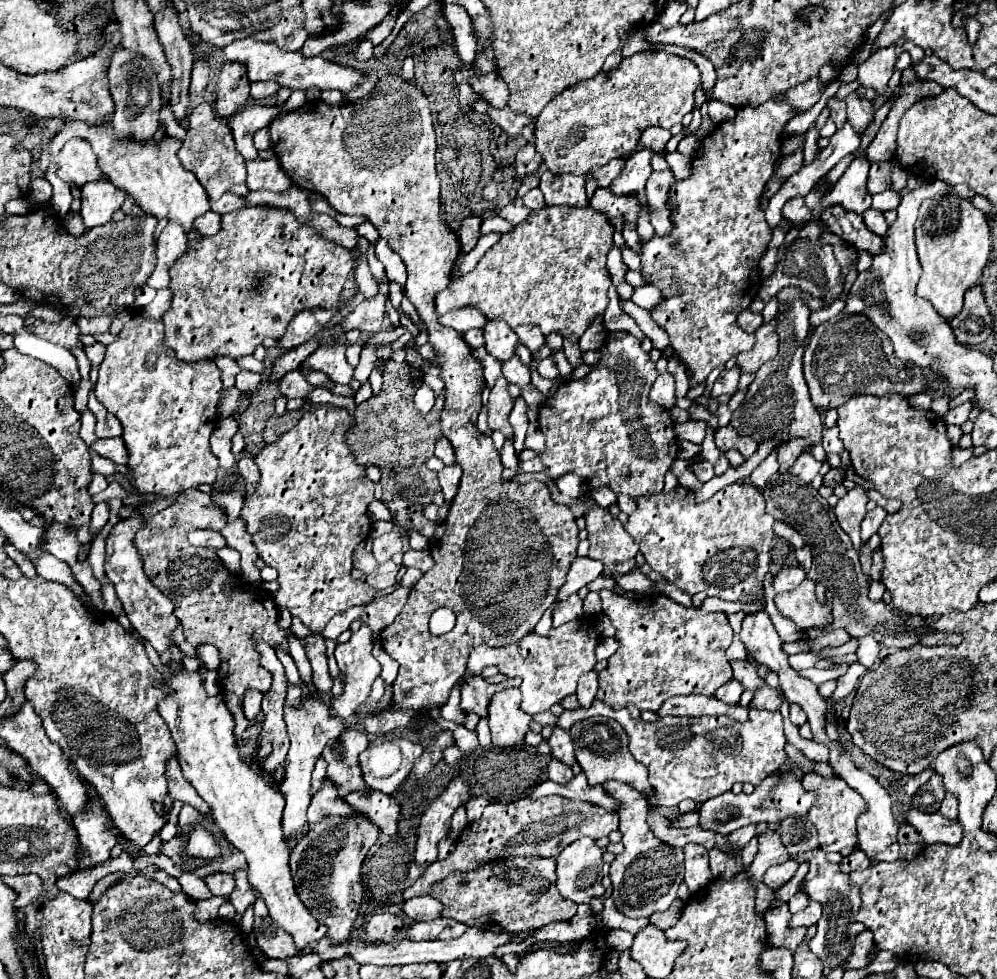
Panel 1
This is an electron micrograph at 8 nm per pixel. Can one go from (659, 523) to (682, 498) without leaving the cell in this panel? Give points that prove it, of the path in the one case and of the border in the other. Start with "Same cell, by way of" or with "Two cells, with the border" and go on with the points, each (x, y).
Same cell, by way of (670, 511)

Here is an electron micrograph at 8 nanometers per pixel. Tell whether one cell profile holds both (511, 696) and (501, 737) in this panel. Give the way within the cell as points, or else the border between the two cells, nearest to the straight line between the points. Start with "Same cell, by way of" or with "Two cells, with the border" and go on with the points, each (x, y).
Same cell, by way of (507, 732)

